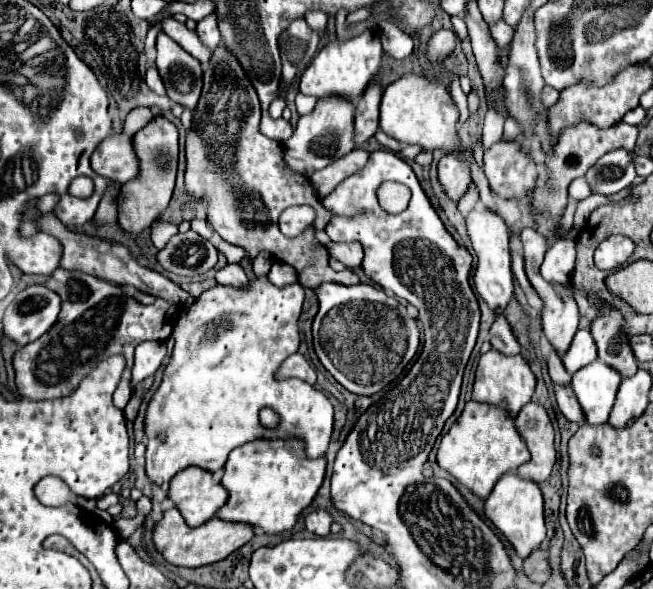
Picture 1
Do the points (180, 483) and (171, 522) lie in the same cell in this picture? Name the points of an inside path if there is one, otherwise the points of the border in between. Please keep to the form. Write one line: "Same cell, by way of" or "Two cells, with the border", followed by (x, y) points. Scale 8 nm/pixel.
Two cells, with the border (171, 506), (179, 510), (181, 516), (185, 519), (185, 524), (189, 528), (197, 528), (197, 526), (205, 524), (211, 518), (216, 517)

